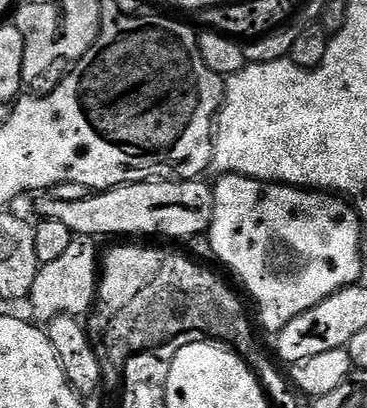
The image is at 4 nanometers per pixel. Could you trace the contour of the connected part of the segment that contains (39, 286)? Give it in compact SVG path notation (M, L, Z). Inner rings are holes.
M75 237L65 249L64 256L39 265L38 275L32 284L28 299L28 305L34 309L33 317L39 323L49 324L57 314L83 316L82 314L91 313L100 277L100 254L94 251L94 246L96 242L93 238Z

